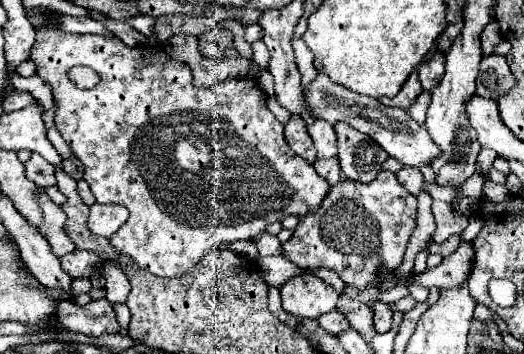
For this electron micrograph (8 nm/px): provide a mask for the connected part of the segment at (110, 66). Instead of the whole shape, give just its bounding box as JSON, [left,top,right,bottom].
[31,28,329,278]

